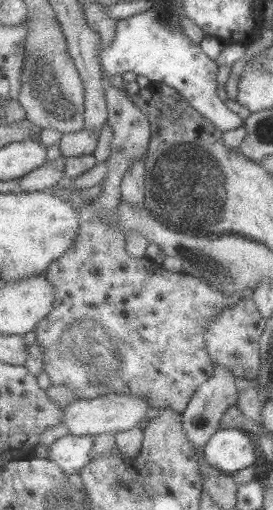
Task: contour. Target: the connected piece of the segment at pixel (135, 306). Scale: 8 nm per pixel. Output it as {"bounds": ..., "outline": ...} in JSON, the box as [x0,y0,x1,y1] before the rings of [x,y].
{"bounds":[33,86,243,413],"outline":[[[107,86],[104,88],[104,100],[107,108],[107,127],[112,130],[113,135],[109,145],[109,156],[105,160],[105,166],[108,167],[105,178],[100,182],[102,186],[101,194],[97,199],[88,202],[88,204],[78,204],[73,202],[73,208],[75,214],[77,214],[77,236],[74,238],[73,244],[63,253],[59,258],[56,258],[45,270],[45,276],[50,282],[50,285],[54,286],[54,299],[52,302],[51,310],[34,326],[33,332],[35,332],[35,342],[42,346],[43,353],[43,367],[42,371],[47,374],[51,385],[63,385],[71,390],[76,399],[88,399],[95,398],[102,394],[132,394],[133,396],[146,398],[148,405],[153,408],[163,409],[170,408],[177,413],[183,412],[190,396],[195,392],[197,386],[204,383],[211,374],[213,374],[214,364],[210,359],[209,353],[206,352],[206,346],[204,341],[204,332],[206,326],[226,307],[231,306],[235,302],[239,302],[243,296],[239,293],[231,293],[226,295],[224,292],[213,288],[205,280],[193,276],[192,274],[185,272],[175,272],[165,270],[149,257],[143,258],[131,258],[127,251],[124,249],[125,236],[121,233],[121,229],[113,227],[109,223],[109,216],[115,214],[116,206],[121,200],[120,198],[120,184],[122,181],[123,173],[137,160],[144,160],[147,154],[146,147],[149,141],[149,124],[145,120],[145,116],[133,105],[133,102],[129,100],[129,97],[125,96],[121,90],[117,90],[115,86]]]}

